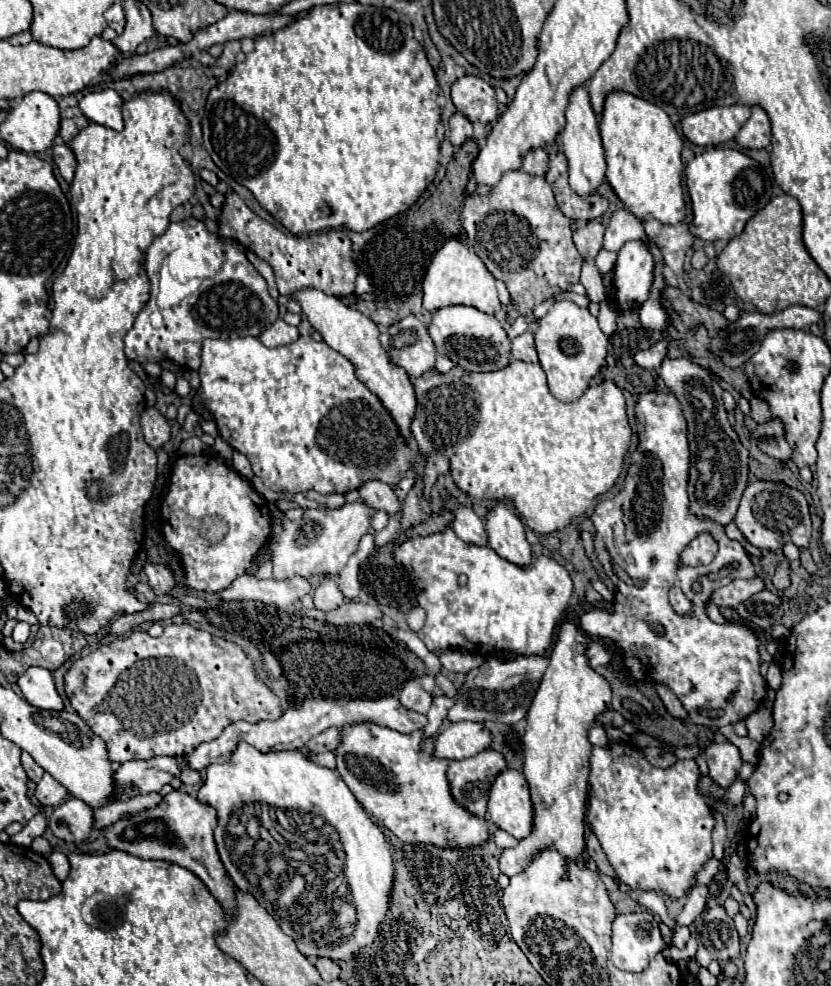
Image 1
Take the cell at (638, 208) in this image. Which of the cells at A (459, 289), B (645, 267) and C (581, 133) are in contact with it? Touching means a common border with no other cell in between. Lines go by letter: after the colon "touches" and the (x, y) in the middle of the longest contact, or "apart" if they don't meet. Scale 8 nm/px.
A: apart
B: apart
C: touches (602, 147)

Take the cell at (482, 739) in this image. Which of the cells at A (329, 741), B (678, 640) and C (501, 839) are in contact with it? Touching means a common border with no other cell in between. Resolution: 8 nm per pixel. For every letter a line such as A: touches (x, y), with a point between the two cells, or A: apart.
A: apart
B: apart
C: apart

